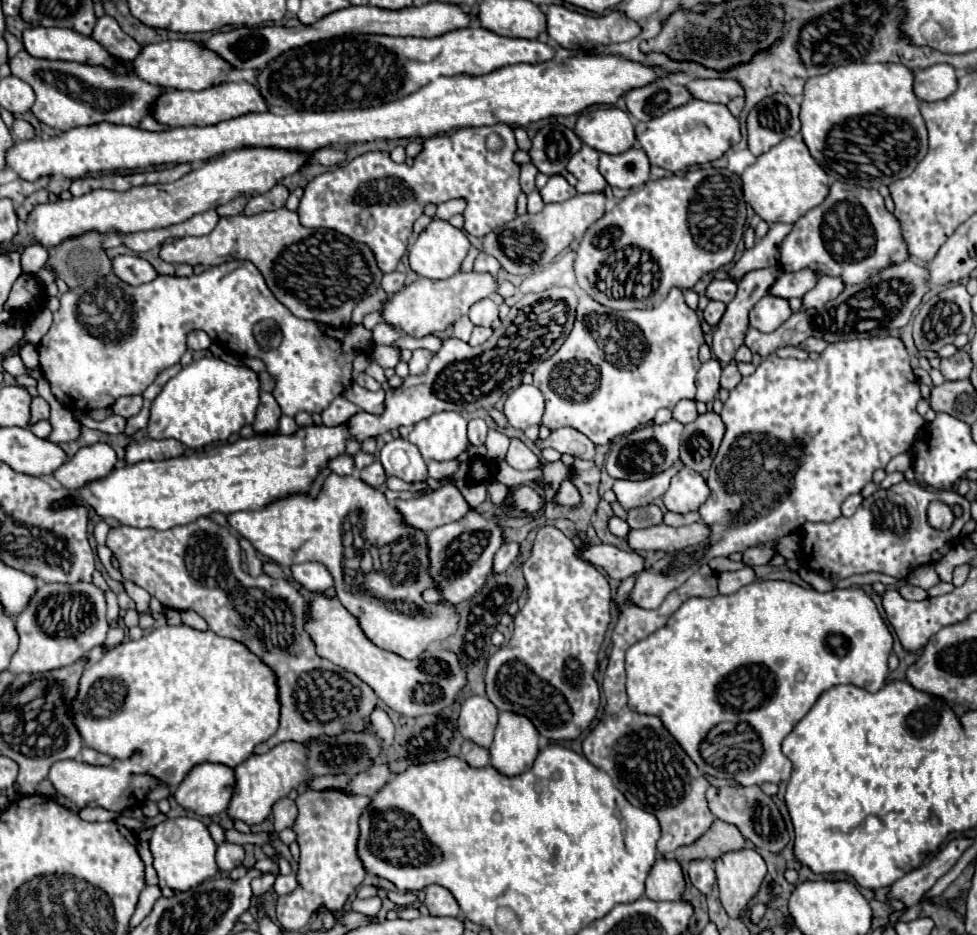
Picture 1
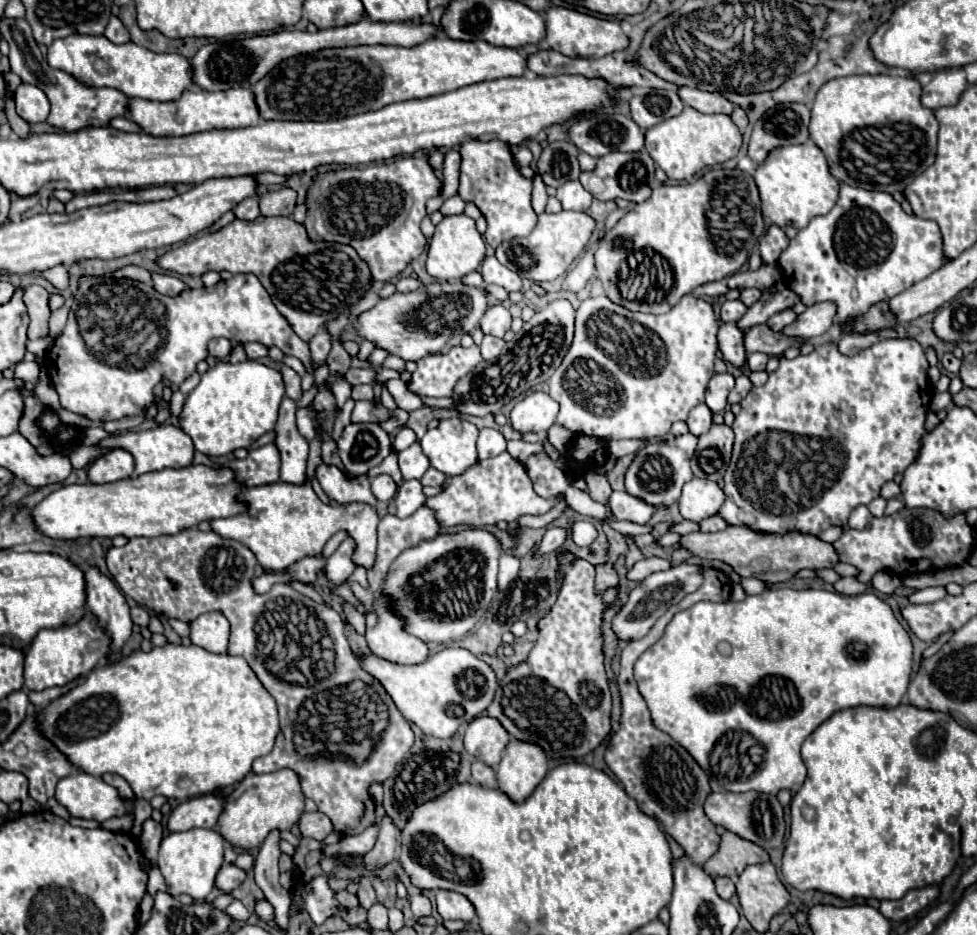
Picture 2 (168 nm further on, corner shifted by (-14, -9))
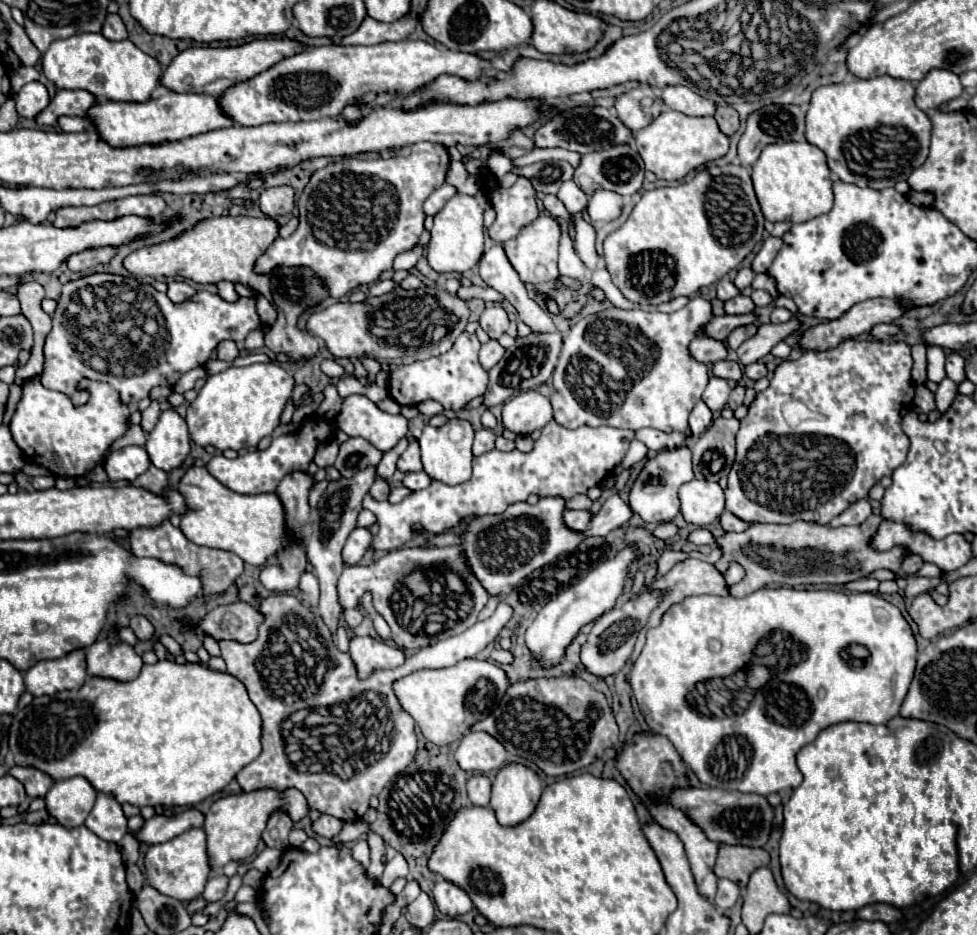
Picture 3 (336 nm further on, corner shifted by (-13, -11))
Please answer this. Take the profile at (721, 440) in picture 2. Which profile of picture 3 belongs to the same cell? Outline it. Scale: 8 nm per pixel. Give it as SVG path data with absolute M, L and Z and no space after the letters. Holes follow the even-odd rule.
M717 418L713 422L713 426L701 434L693 446L693 468L699 472L699 462L701 462L701 456L707 452L707 450L727 450L731 448L731 444L735 442L735 434L739 430L739 420L737 418L731 418L731 420L725 420L725 418Z

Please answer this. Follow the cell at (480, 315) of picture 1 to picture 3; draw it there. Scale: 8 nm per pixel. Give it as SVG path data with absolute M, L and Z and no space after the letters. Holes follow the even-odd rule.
M491 306L491 308L485 308L481 312L479 324L493 340L497 340L499 336L503 336L507 332L509 318L507 318L507 312L501 306Z

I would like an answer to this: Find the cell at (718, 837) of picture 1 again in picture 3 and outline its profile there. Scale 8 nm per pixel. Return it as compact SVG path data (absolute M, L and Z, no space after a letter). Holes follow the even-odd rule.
M719 846L719 856L715 864L717 878L727 878L737 886L745 888L749 876L769 864L769 854L763 848L747 848L747 846Z

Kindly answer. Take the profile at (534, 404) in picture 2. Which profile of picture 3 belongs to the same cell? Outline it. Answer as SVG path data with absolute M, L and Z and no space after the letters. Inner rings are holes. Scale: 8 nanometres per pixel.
M537 390L521 392L503 404L503 428L515 434L531 434L533 430L543 428L551 418L551 402Z

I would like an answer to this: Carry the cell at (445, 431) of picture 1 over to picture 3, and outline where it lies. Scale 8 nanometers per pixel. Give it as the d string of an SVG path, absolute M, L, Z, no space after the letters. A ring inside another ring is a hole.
M455 418L455 420L449 420L441 428L425 426L423 434L419 438L423 470L429 474L431 480L439 480L449 486L457 486L461 482L467 482L471 478L471 460L473 460L471 444L473 444L473 428L467 420Z

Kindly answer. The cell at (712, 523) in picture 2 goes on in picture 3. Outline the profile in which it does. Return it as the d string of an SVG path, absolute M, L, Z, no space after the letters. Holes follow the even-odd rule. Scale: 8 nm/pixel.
M723 512L721 514L721 526L723 526L723 530L725 532L743 532L743 530L747 530L751 524L749 522L743 522L741 518L737 518L735 514L731 514L731 512Z

